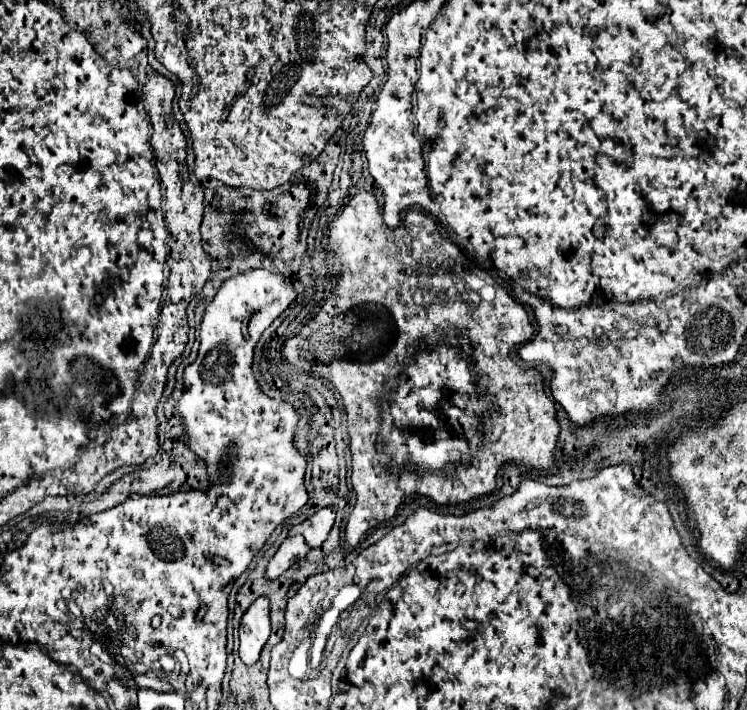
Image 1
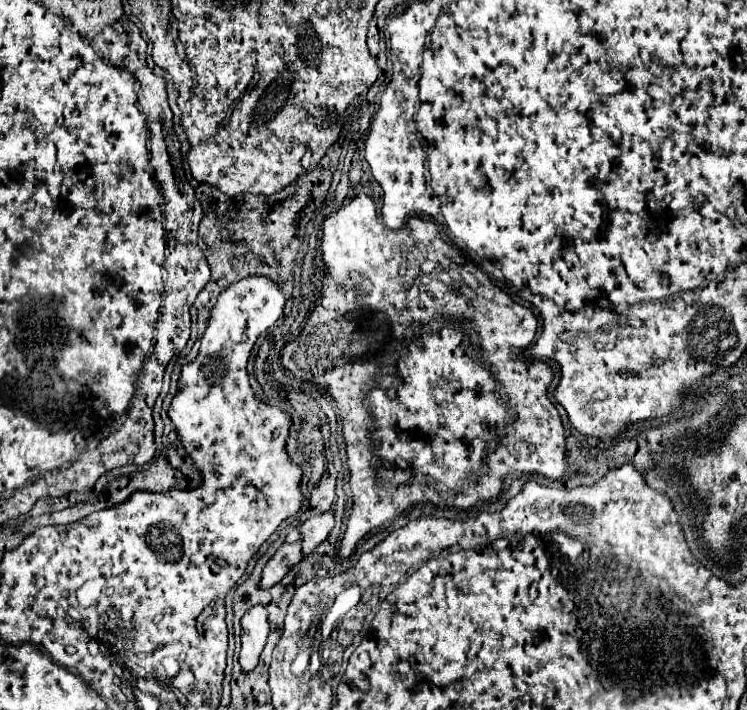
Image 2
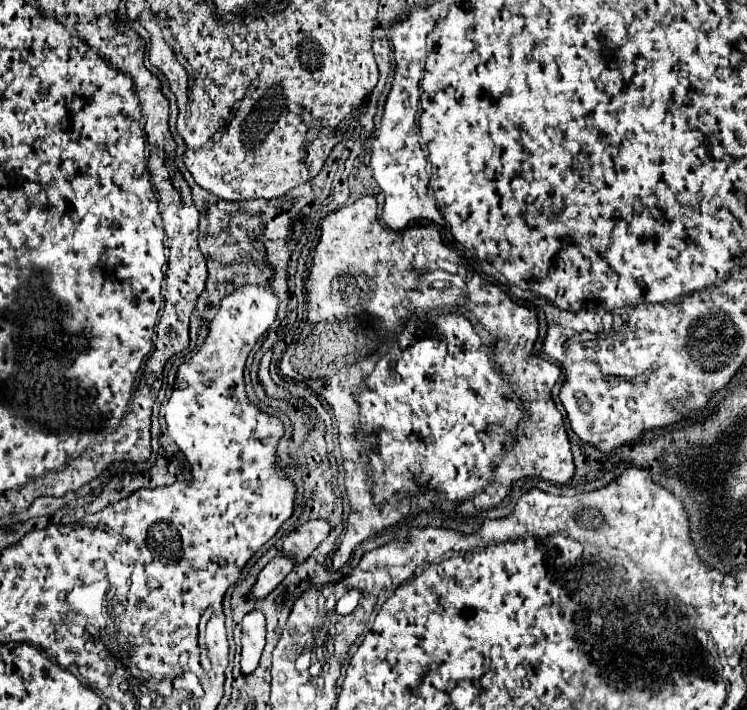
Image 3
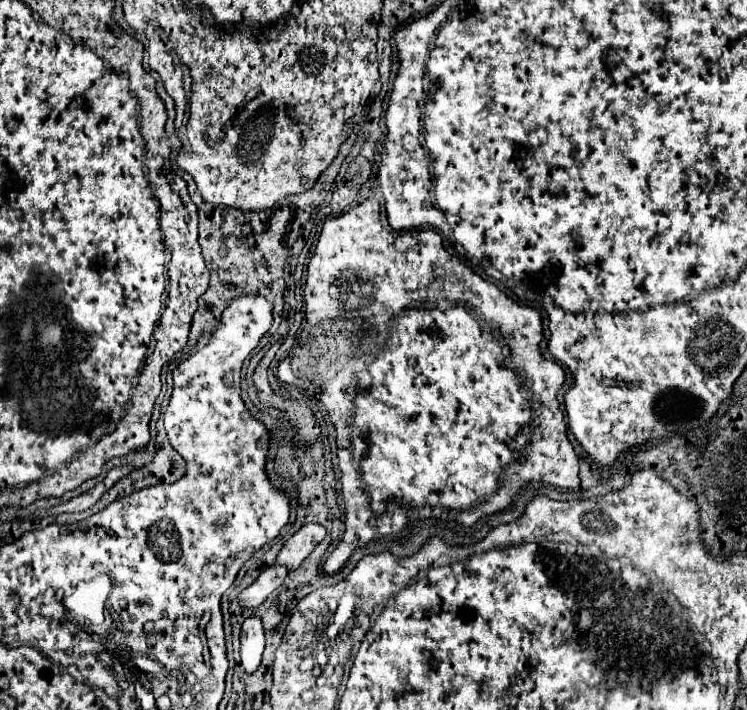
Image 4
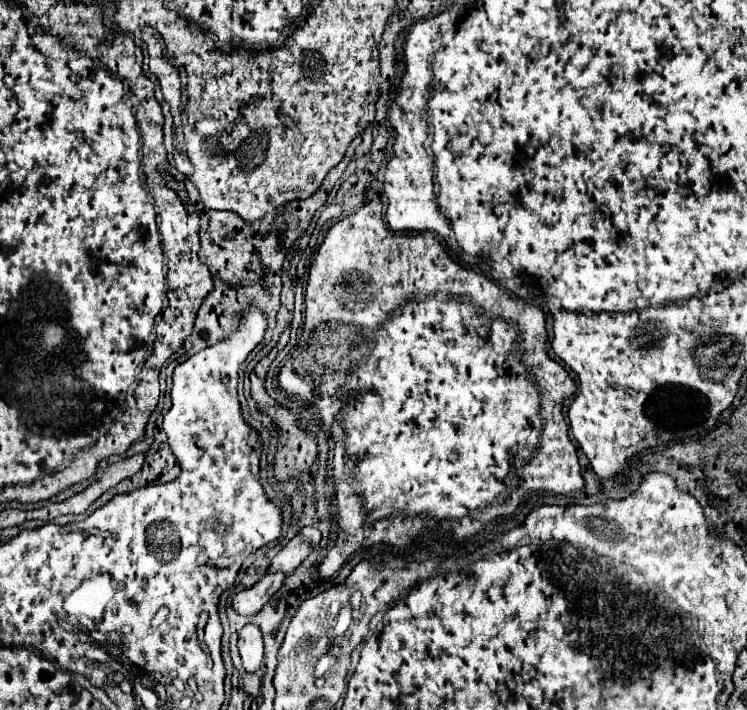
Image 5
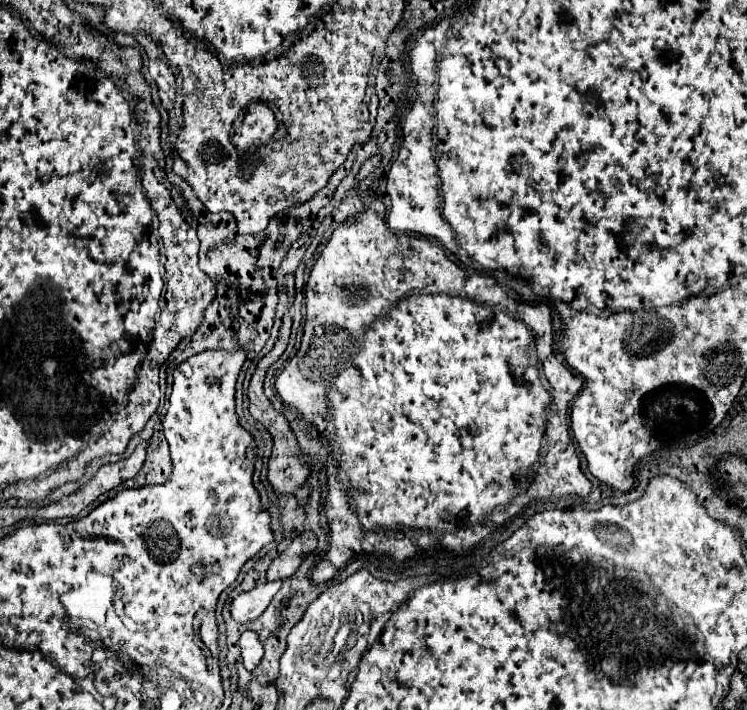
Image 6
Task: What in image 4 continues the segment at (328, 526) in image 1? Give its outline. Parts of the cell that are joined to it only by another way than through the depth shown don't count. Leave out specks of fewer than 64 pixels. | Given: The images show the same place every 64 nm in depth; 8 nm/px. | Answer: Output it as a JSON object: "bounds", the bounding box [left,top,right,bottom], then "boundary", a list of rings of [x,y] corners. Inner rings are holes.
{"bounds":[276,524,326,570],"boundary":[[[306,524],[282,546],[276,564],[284,564],[288,570],[294,570],[302,560],[324,540],[326,528],[322,524]]]}

